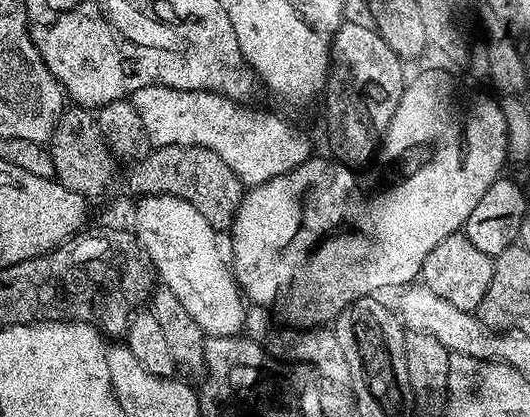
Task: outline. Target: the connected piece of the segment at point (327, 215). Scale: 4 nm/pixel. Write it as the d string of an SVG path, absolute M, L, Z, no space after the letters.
M423 72L419 77L416 78L415 81L412 82L412 84L410 81L410 83L404 87L403 97L401 98L401 102L397 108L397 114L393 116L393 122L389 124L389 130L387 131L386 135L383 136L383 143L379 146L377 153L377 161L379 160L379 165L377 165L376 168L372 170L372 172L365 173L363 177L355 176L356 169L354 167L338 163L331 158L326 159L327 160L315 160L315 158L308 158L301 167L295 168L294 171L288 173L286 176L278 176L269 182L254 185L254 187L252 187L250 190L244 191L243 200L241 203L239 203L239 209L235 215L235 219L231 221L231 227L229 229L229 235L231 235L231 248L229 244L229 263L231 266L231 271L235 273L235 283L239 285L240 292L243 293L244 297L246 297L246 299L250 301L252 305L258 306L264 310L270 310L272 313L275 311L281 319L288 320L288 322L291 323L288 325L291 326L326 325L328 322L334 321L336 318L338 318L338 316L340 316L341 313L343 313L345 309L350 306L350 304L356 304L358 300L365 300L374 297L376 294L383 294L379 292L385 291L386 288L400 287L399 289L402 289L404 286L410 285L412 281L414 281L411 279L413 279L414 276L416 279L416 277L422 273L425 258L429 258L429 254L433 254L435 247L438 246L438 244L441 242L445 242L445 238L456 235L456 233L458 233L460 229L466 225L469 214L473 214L473 210L477 210L477 202L481 202L481 198L485 198L485 194L489 188L493 186L493 182L497 179L500 179L500 177L504 175L503 167L505 167L506 164L509 164L508 137L505 114L503 113L503 109L498 99L496 101L475 100L471 105L468 106L467 113L465 113L463 116L463 129L459 129L459 92L457 89L455 89L455 84L453 81L451 81L450 74L447 72Z

